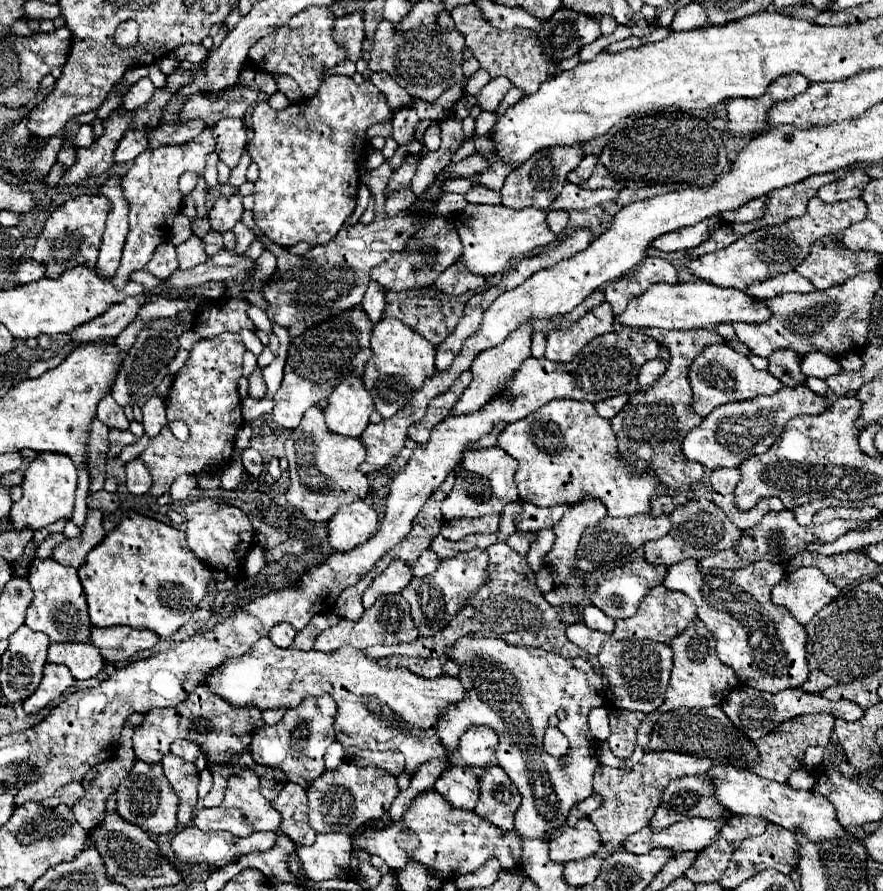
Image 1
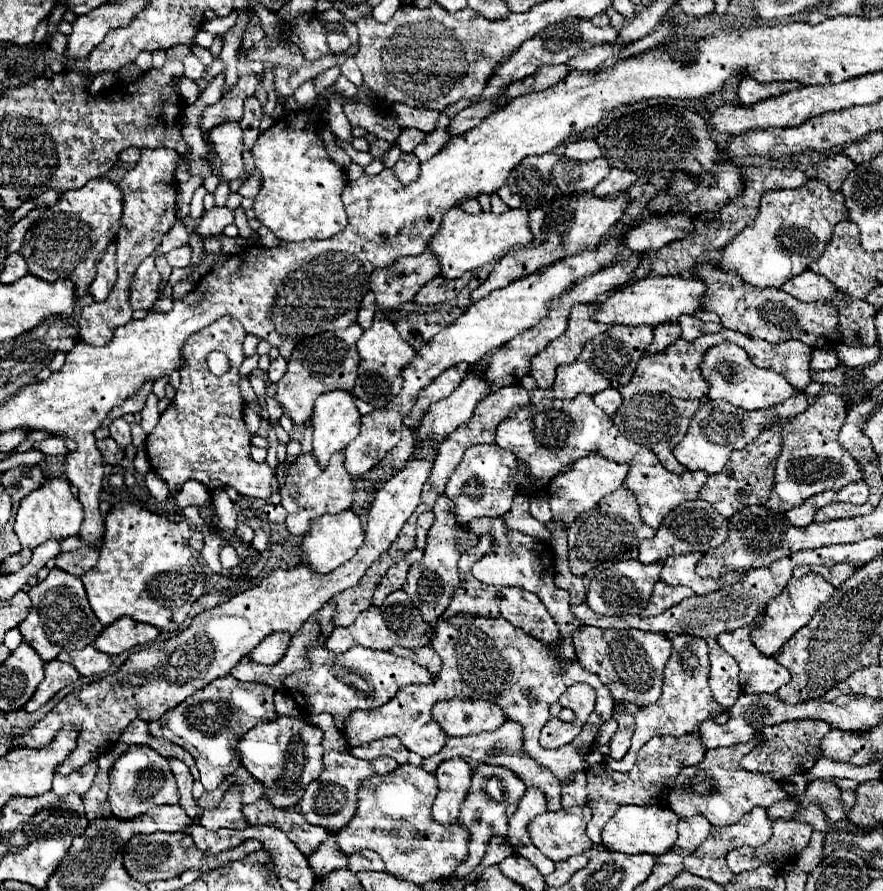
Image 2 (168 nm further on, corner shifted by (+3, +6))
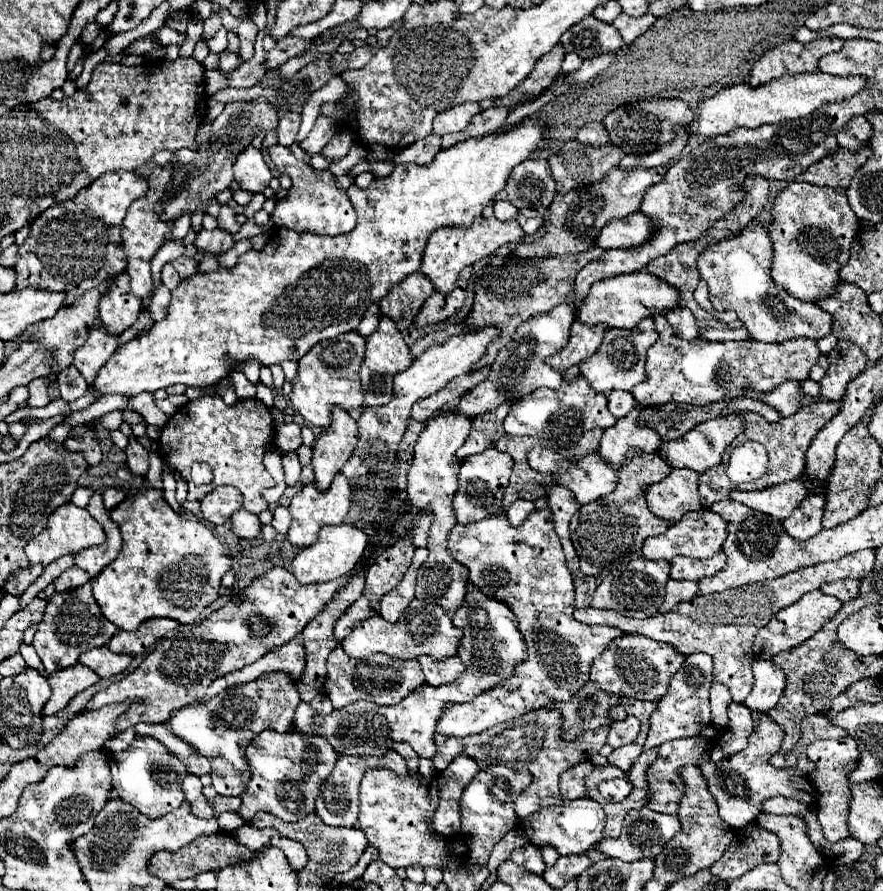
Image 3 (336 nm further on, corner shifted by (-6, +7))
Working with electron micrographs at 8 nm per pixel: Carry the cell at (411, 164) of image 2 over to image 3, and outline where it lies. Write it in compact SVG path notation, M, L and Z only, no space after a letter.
M427 135L419 141L415 141L409 147L395 149L393 161L395 163L415 163L415 165L429 165L435 155L441 151L441 137L439 135Z

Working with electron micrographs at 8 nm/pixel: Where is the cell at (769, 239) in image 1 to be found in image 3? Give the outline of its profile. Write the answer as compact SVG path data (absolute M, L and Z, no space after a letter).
M793 181L773 201L767 229L773 241L771 279L797 299L817 301L833 293L839 281L839 269L849 259L849 247L857 235L859 219L847 203L845 189Z

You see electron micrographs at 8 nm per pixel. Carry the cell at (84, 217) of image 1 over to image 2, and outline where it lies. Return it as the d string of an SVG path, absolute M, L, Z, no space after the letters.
M92 178L84 188L64 192L26 232L20 256L28 264L28 272L46 282L68 278L74 282L76 298L84 298L96 278L96 264L106 246L114 240L122 218L122 194L116 182L108 178Z

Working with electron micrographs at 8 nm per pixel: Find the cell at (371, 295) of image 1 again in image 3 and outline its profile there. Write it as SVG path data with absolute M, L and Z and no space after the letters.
M371 304L367 311L364 313L359 327L357 327L357 331L363 335L363 337L367 337L367 335L371 335L375 329L377 329L377 323L379 323L380 310L378 304Z

